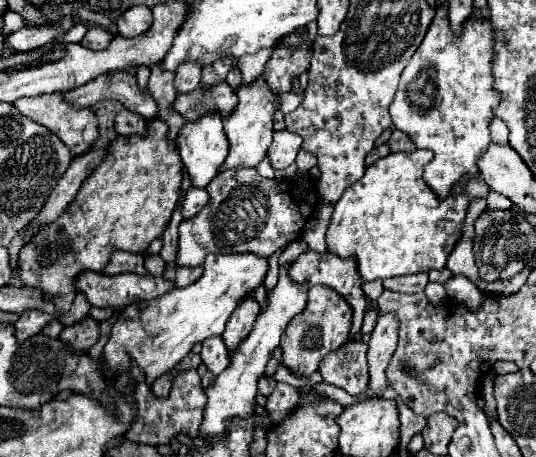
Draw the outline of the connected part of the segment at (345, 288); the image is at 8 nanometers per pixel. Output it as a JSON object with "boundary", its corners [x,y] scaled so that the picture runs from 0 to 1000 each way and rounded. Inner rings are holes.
{"boundary":[[[571,549],[563,554],[556,567],[549,567],[537,584],[537,606],[549,615],[549,619],[560,619],[560,624],[575,624],[586,628],[586,624],[604,624],[604,628],[616,628],[623,632],[631,646],[638,646],[646,654],[646,663],[657,672],[660,681],[660,698],[664,698],[664,711],[672,711],[672,698],[679,694],[679,681],[687,672],[683,663],[683,650],[679,650],[679,637],[675,637],[675,615],[672,615],[672,602],[664,593],[664,567],[638,567],[623,554],[590,554],[590,549]]]}

